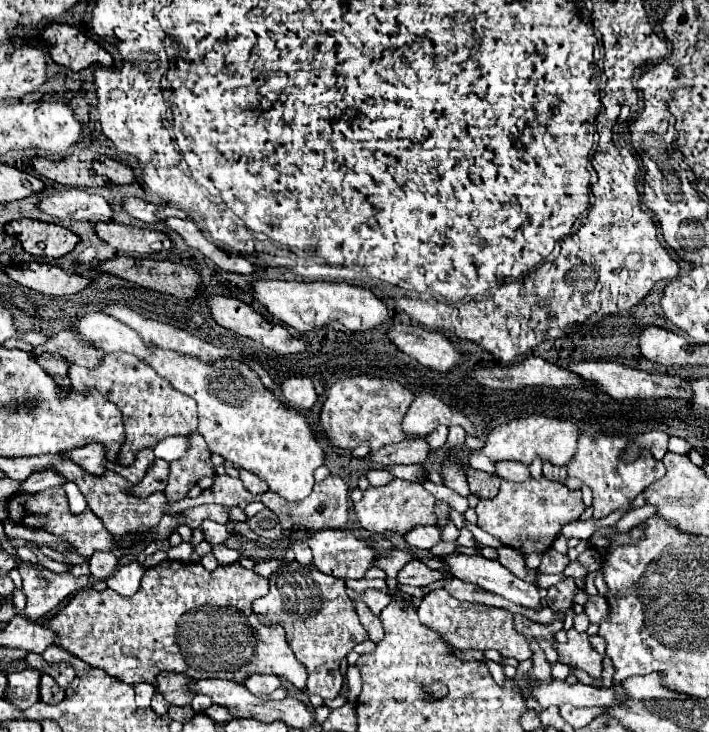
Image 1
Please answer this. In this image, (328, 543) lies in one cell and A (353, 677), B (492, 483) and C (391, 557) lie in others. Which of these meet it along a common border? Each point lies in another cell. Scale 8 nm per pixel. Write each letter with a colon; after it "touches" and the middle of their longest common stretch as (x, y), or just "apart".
A: apart
B: apart
C: touches (374, 556)

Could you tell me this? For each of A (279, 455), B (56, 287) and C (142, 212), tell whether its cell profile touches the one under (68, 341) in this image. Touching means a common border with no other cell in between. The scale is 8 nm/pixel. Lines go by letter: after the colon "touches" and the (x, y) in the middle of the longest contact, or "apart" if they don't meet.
A: touches (86, 340)
B: apart
C: apart

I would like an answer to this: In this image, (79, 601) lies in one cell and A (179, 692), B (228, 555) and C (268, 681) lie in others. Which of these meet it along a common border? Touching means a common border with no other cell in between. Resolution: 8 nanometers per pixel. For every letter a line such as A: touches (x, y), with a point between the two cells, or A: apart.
A: touches (171, 672)
B: touches (228, 564)
C: touches (263, 673)

